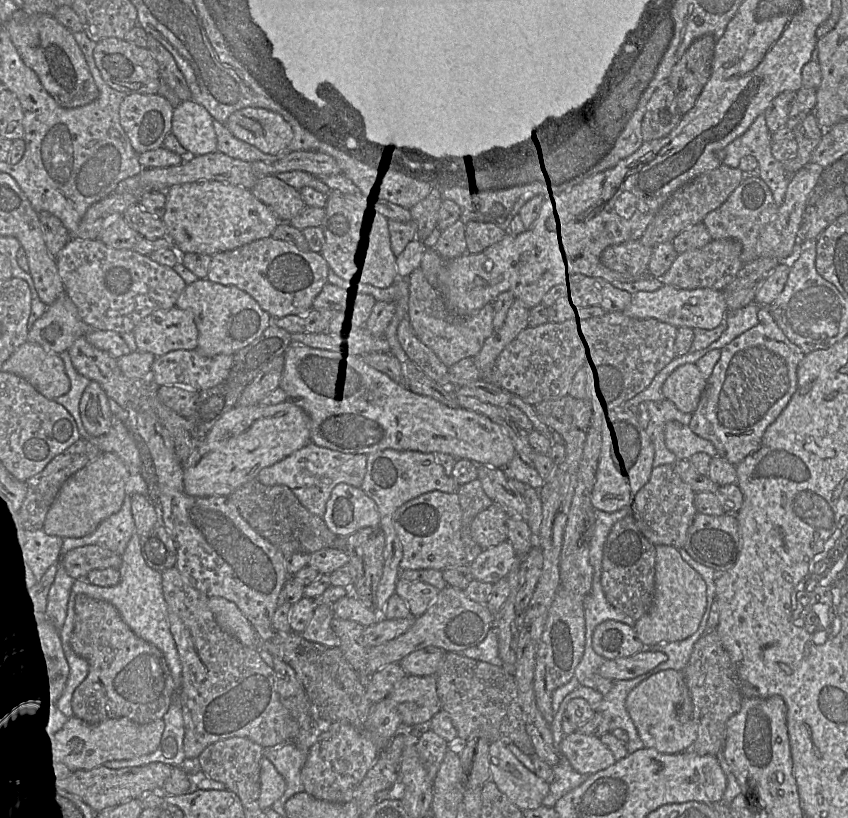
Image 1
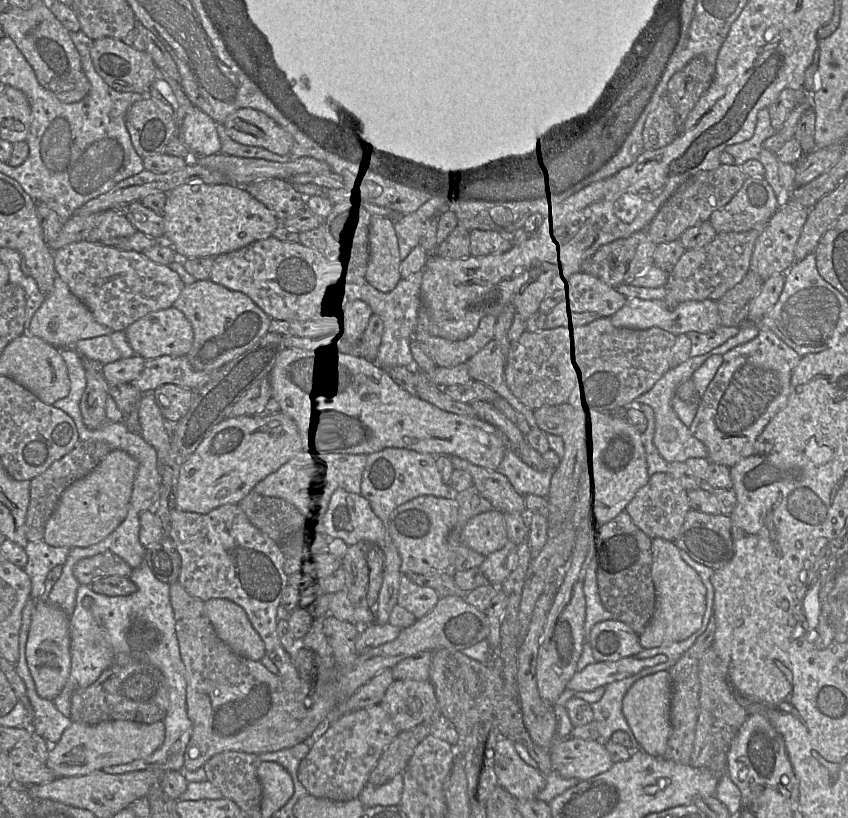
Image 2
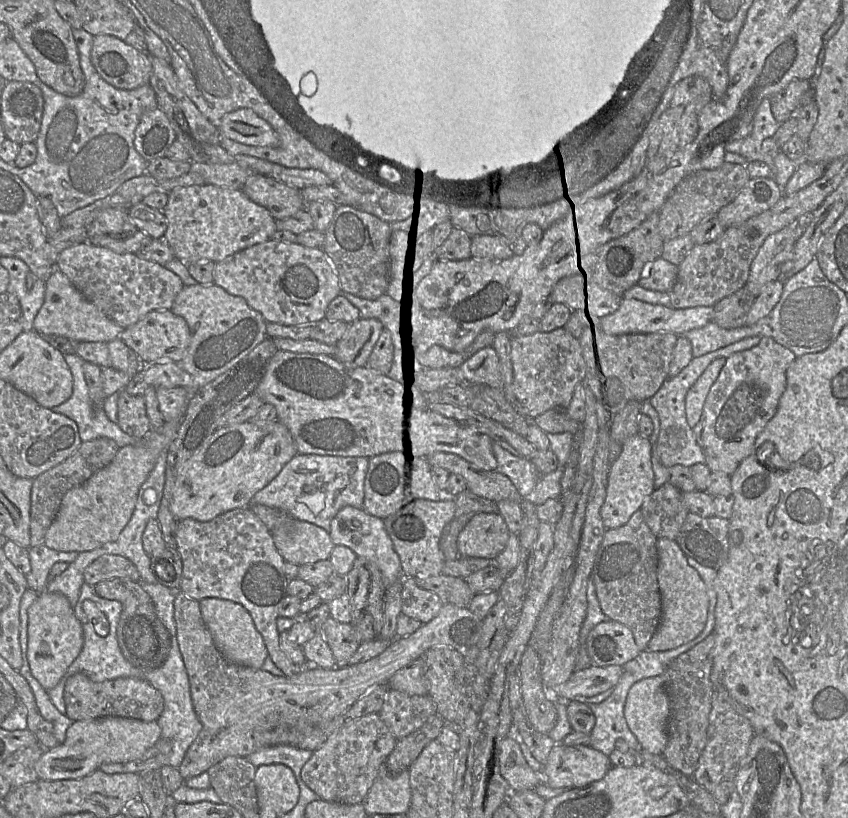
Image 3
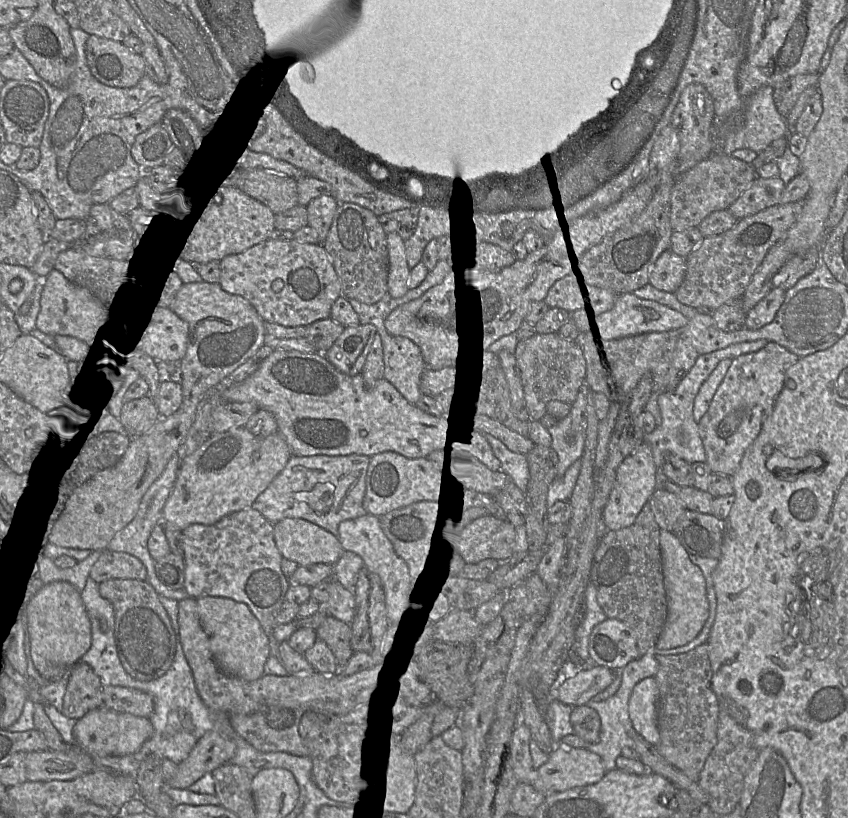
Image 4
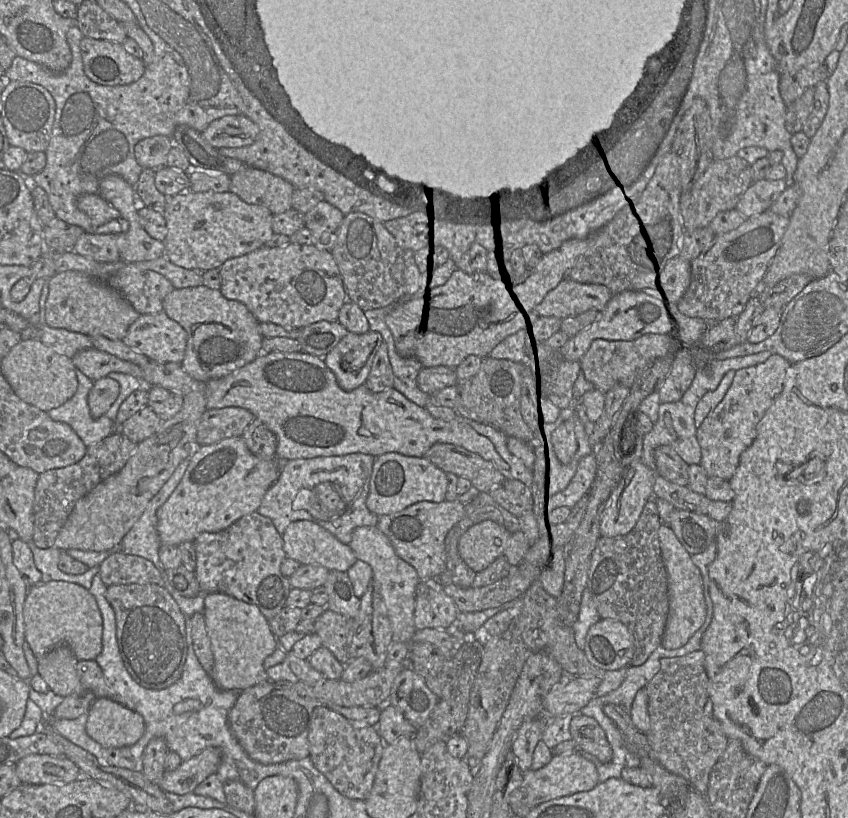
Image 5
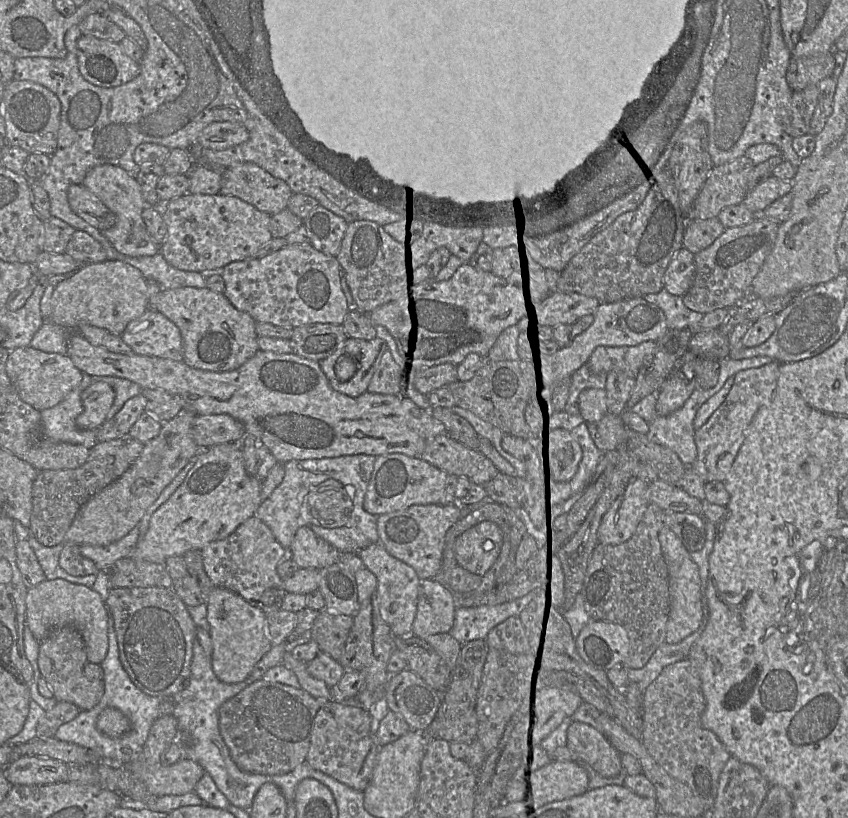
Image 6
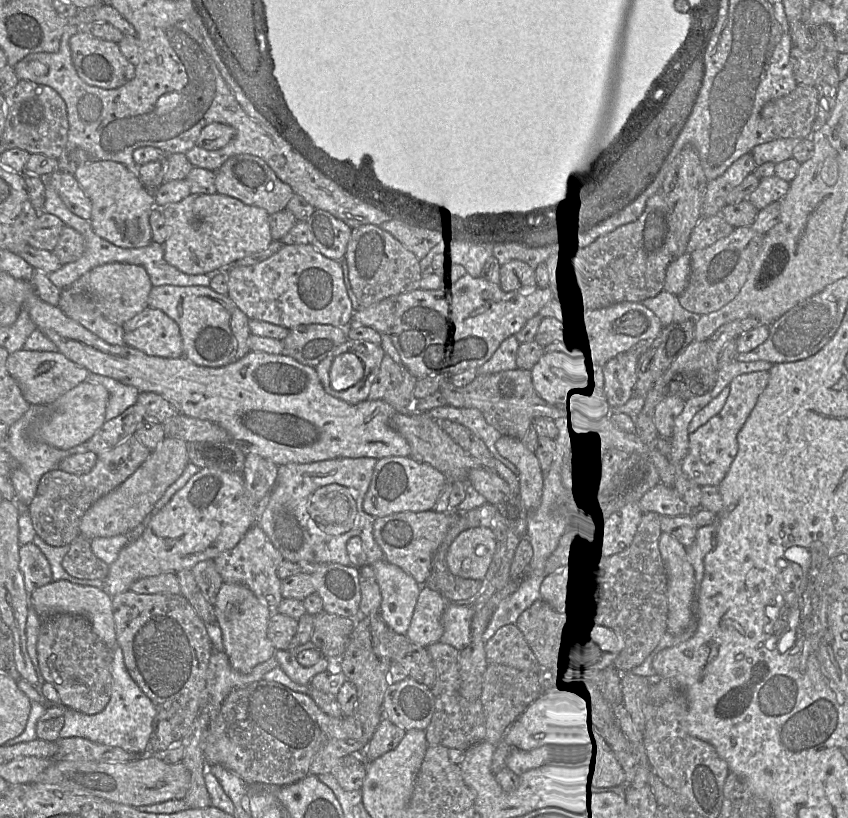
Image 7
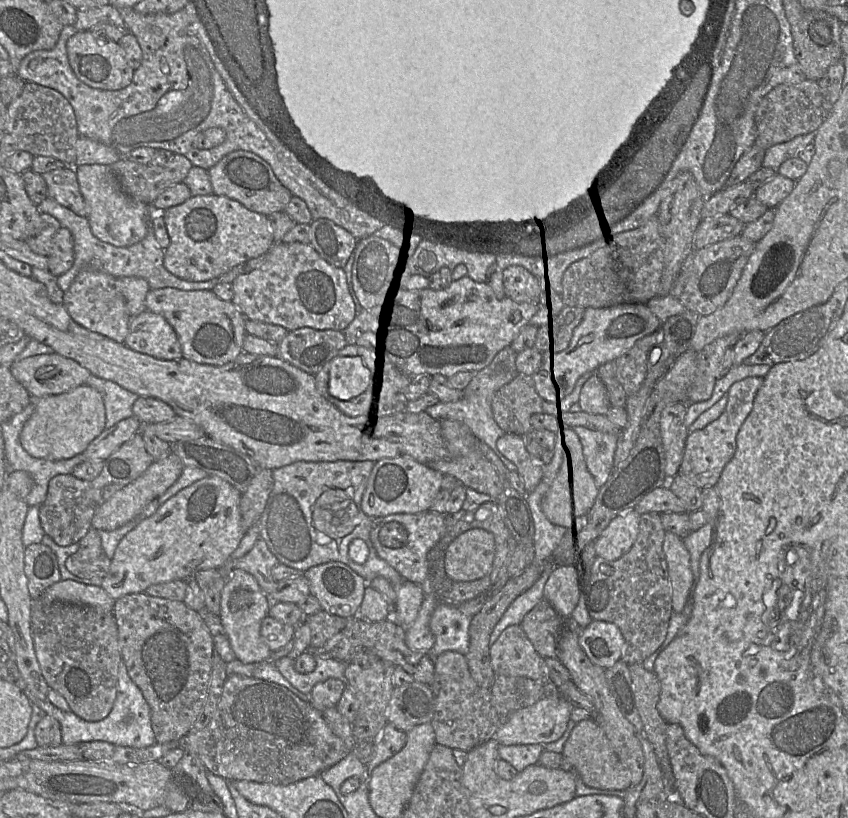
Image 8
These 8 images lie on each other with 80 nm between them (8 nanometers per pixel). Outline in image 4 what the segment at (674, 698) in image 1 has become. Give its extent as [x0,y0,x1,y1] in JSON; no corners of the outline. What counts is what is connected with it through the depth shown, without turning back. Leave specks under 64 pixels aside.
[628,677,660,746]

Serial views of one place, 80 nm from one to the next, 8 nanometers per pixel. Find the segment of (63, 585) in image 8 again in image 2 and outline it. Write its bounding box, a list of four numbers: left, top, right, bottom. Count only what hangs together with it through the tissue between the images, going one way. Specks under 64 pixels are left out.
[26,600,71,700]

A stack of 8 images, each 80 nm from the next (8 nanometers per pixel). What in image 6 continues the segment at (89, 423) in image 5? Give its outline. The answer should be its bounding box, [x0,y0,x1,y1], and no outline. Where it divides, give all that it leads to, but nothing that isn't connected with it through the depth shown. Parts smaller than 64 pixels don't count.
[37,373,97,448]

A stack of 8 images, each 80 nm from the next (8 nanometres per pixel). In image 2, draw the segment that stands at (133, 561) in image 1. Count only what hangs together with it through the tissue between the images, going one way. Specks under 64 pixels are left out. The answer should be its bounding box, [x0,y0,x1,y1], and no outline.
[69,560,207,783]

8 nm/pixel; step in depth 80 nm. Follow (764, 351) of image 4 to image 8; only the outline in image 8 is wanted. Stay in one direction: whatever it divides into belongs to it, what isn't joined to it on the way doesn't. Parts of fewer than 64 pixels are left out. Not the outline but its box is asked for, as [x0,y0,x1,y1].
[678,376,763,489]

